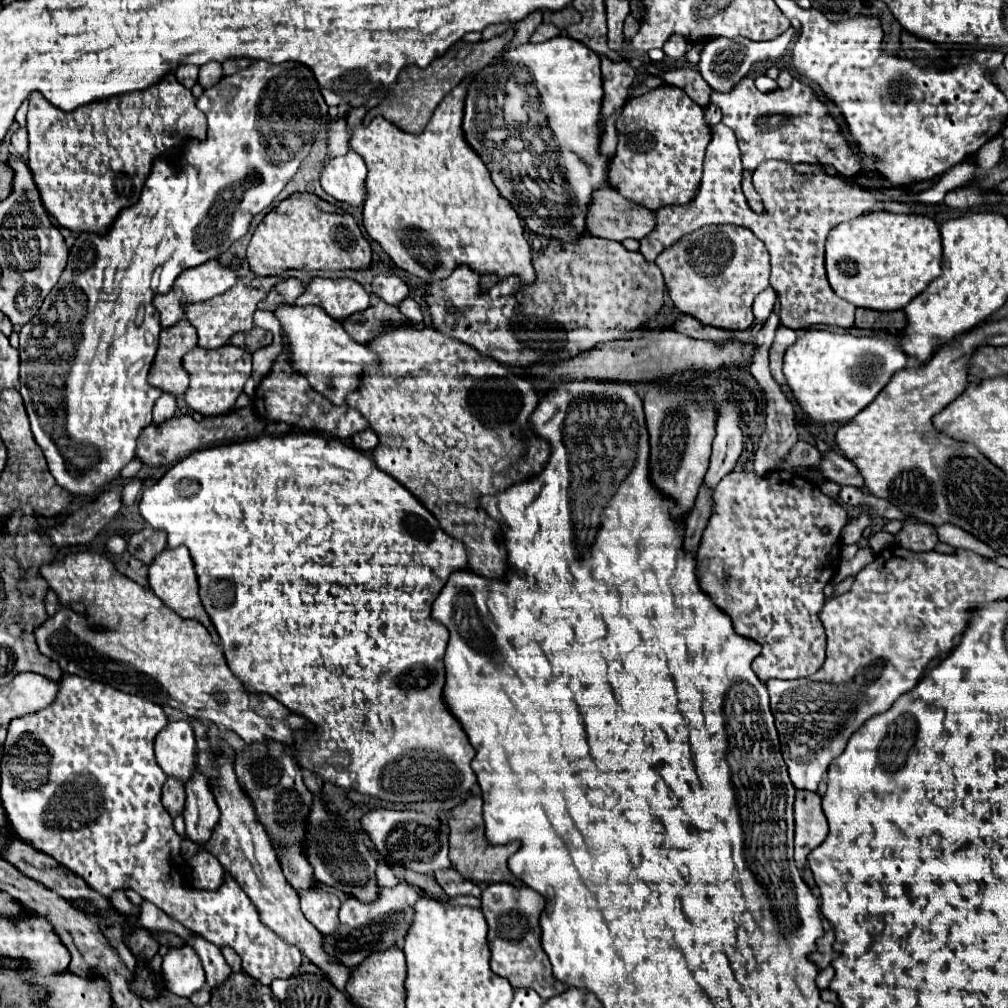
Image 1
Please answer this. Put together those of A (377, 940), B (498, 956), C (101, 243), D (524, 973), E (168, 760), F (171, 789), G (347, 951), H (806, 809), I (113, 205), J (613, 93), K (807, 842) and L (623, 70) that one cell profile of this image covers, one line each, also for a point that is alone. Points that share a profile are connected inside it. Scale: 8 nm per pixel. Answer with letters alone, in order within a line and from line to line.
A G
B D
C
E
F
H K
I
J L

